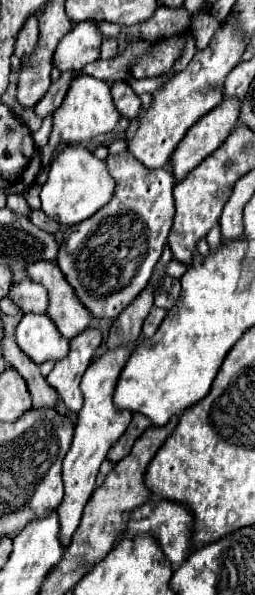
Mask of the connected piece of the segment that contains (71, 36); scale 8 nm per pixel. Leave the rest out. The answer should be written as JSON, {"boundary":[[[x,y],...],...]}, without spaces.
{"boundary":[[[85,21],[77,23],[57,45],[53,53],[53,67],[61,73],[71,71],[79,73],[87,63],[99,59],[103,35],[97,29],[97,23]]]}

